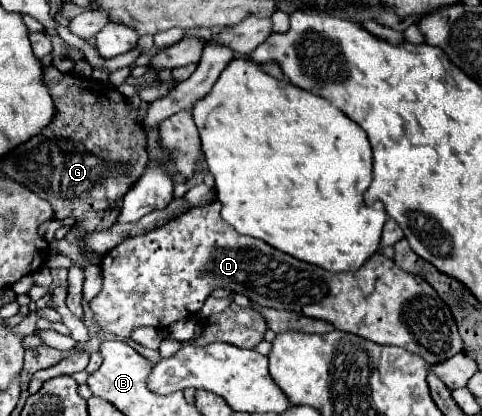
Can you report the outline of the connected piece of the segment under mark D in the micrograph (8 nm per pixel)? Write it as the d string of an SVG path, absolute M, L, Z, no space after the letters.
M215 200L203 208L191 208L189 212L169 220L167 224L153 228L141 236L129 236L101 260L103 290L89 302L93 318L103 332L119 338L129 338L137 326L167 328L177 320L191 318L197 314L205 298L215 288L225 288L231 294L243 294L253 304L277 310L297 312L309 318L331 322L337 330L359 334L377 344L401 346L413 354L419 354L427 364L437 364L463 350L463 340L457 332L449 306L437 296L437 292L419 276L403 272L393 260L387 260L381 252L375 252L357 272L329 272L319 266L297 260L277 248L249 238L221 218L221 202Z

